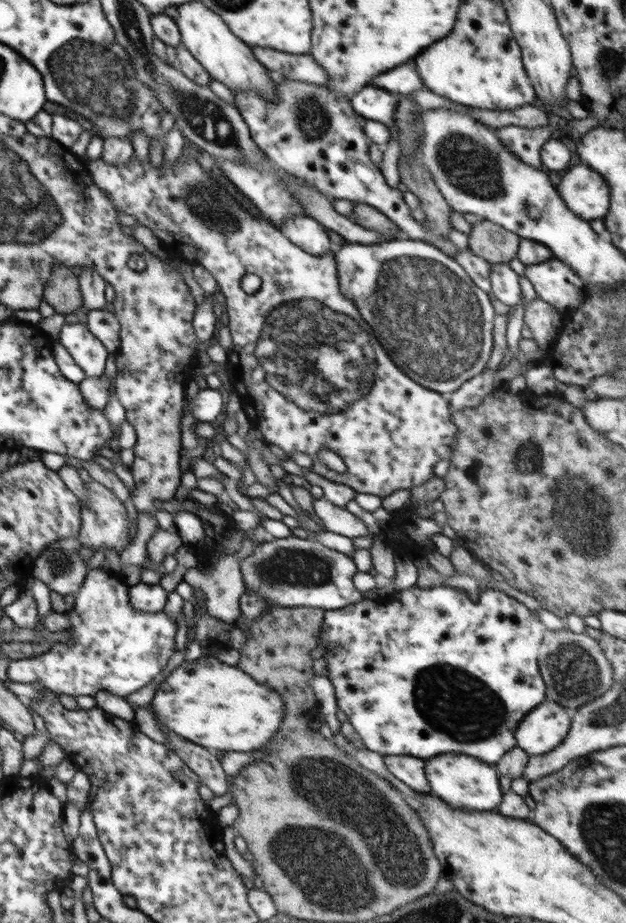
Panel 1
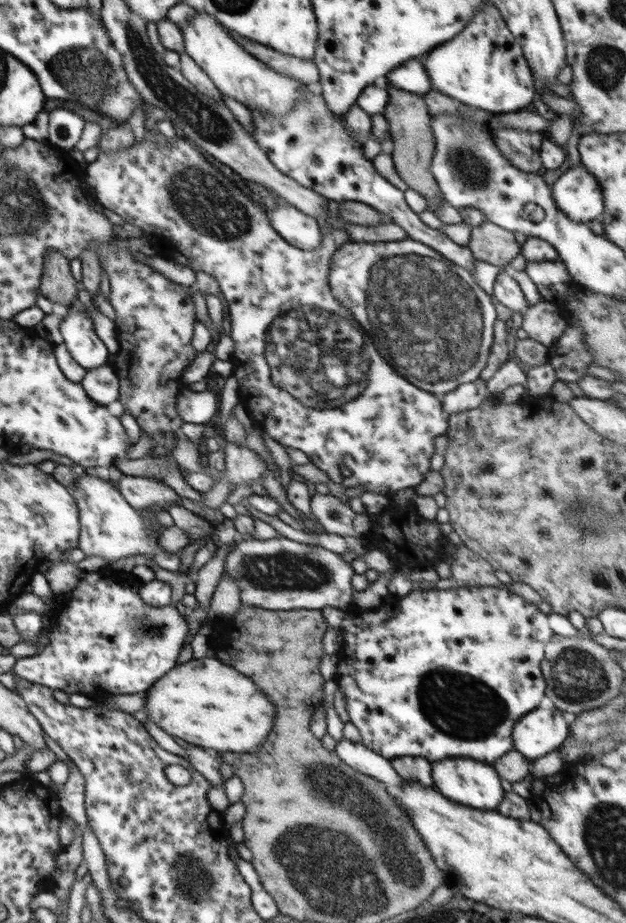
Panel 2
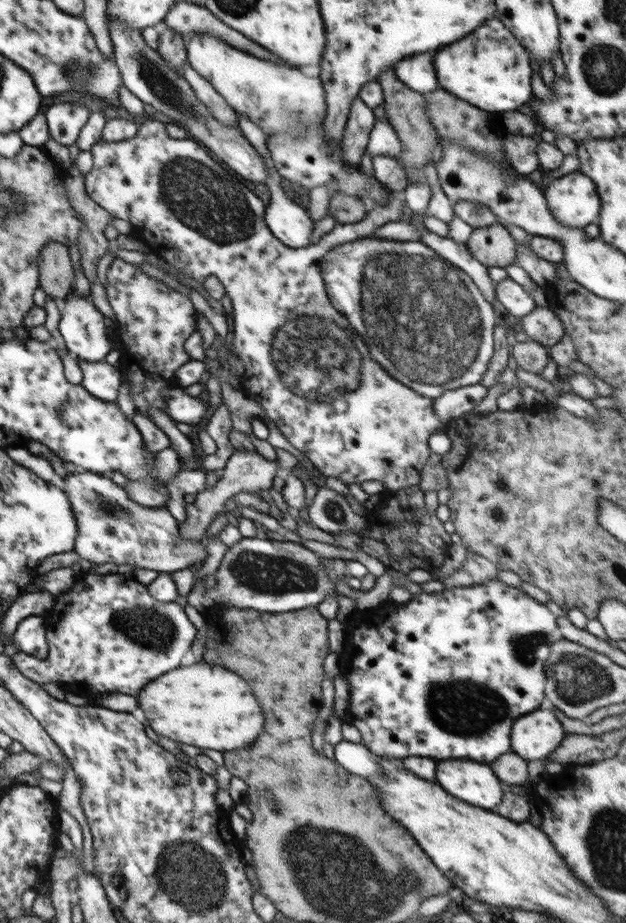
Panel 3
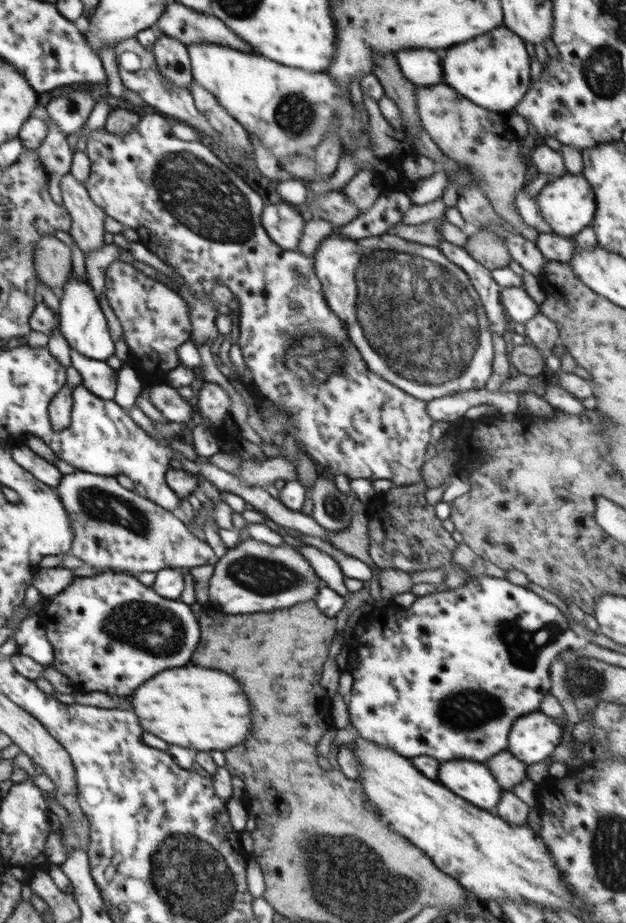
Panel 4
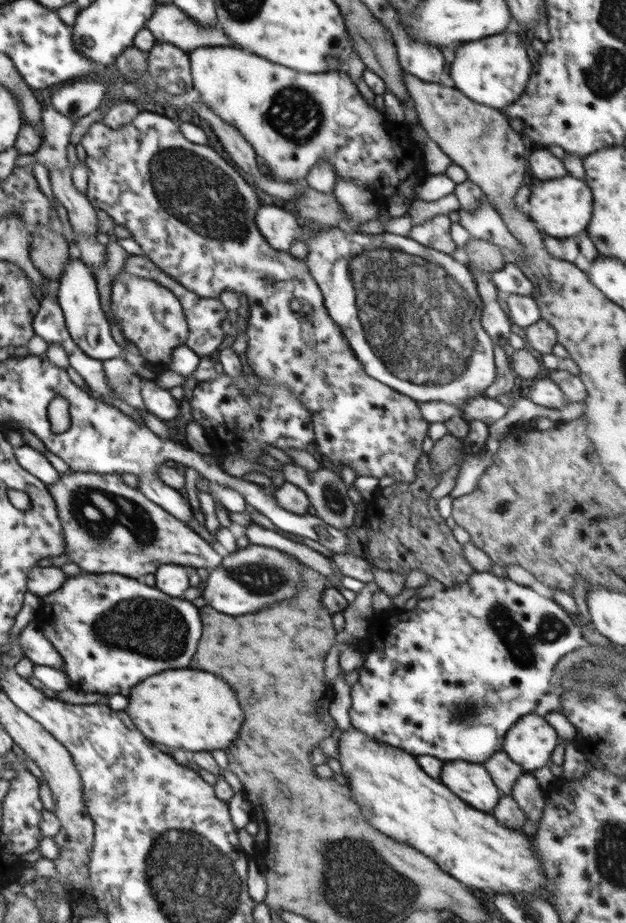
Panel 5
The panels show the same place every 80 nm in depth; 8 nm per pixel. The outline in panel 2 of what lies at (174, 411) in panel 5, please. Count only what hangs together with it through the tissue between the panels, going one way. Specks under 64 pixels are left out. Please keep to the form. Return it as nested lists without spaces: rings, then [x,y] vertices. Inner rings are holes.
[[[184,386],[177,392],[178,414],[183,422],[205,424],[220,410],[220,393],[214,388],[196,392]]]

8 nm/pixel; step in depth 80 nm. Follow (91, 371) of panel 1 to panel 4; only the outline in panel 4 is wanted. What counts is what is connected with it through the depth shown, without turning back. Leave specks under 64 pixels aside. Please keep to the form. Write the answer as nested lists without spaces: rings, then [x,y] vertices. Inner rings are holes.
[[[74,274],[70,275],[62,288],[59,302],[59,330],[72,348],[72,352],[78,351],[97,361],[106,361],[114,355],[114,342],[88,276],[87,279],[79,279]]]

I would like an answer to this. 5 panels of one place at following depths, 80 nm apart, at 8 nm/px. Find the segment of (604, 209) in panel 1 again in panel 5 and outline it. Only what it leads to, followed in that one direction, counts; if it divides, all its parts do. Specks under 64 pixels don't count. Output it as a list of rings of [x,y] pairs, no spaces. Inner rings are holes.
[[[566,175],[547,181],[537,180],[531,187],[532,194],[523,211],[533,222],[539,224],[544,234],[566,239],[577,238],[584,232],[593,215],[592,192],[586,182]]]

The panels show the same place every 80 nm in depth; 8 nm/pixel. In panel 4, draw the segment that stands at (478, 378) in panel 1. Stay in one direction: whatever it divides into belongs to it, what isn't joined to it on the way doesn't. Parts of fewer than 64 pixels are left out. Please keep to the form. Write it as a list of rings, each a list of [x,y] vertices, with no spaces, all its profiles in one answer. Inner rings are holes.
[[[486,388],[465,390],[452,396],[448,395],[428,401],[426,404],[427,414],[434,421],[443,420],[452,423],[456,419],[462,419],[467,410],[472,407],[483,404],[492,405],[492,396],[494,394]]]

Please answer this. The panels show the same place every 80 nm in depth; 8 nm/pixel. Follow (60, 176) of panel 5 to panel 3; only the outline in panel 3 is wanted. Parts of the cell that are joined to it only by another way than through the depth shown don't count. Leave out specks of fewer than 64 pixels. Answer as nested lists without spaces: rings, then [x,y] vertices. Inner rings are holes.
[[[72,167],[65,178],[66,195],[70,205],[81,216],[81,226],[77,245],[81,255],[81,268],[91,283],[96,279],[97,265],[106,254],[111,242],[104,237],[104,230],[114,218],[102,206],[88,197],[84,182],[85,175]]]

